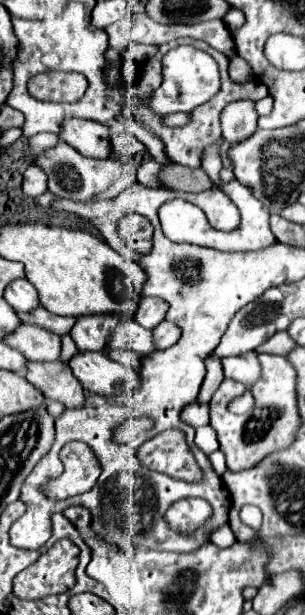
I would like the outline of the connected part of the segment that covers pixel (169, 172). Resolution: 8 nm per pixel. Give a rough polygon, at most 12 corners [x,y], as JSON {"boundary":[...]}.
{"boundary":[[163,164],[165,188],[203,192],[213,186],[201,168]]}

